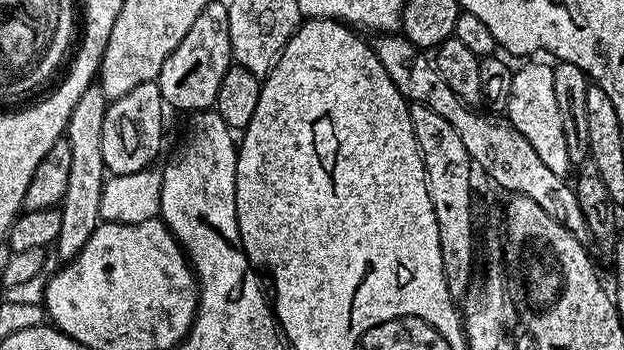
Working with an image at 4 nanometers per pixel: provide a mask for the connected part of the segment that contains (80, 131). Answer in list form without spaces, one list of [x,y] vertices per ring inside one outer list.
[[[94,84],[79,96],[79,104],[71,112],[71,120],[67,124],[63,137],[71,144],[71,173],[67,179],[67,192],[63,192],[59,209],[63,216],[63,225],[59,227],[59,236],[55,243],[55,251],[61,260],[72,260],[91,240],[91,236],[101,225],[99,204],[103,200],[103,188],[107,171],[103,160],[103,116],[107,99],[100,85]]]

